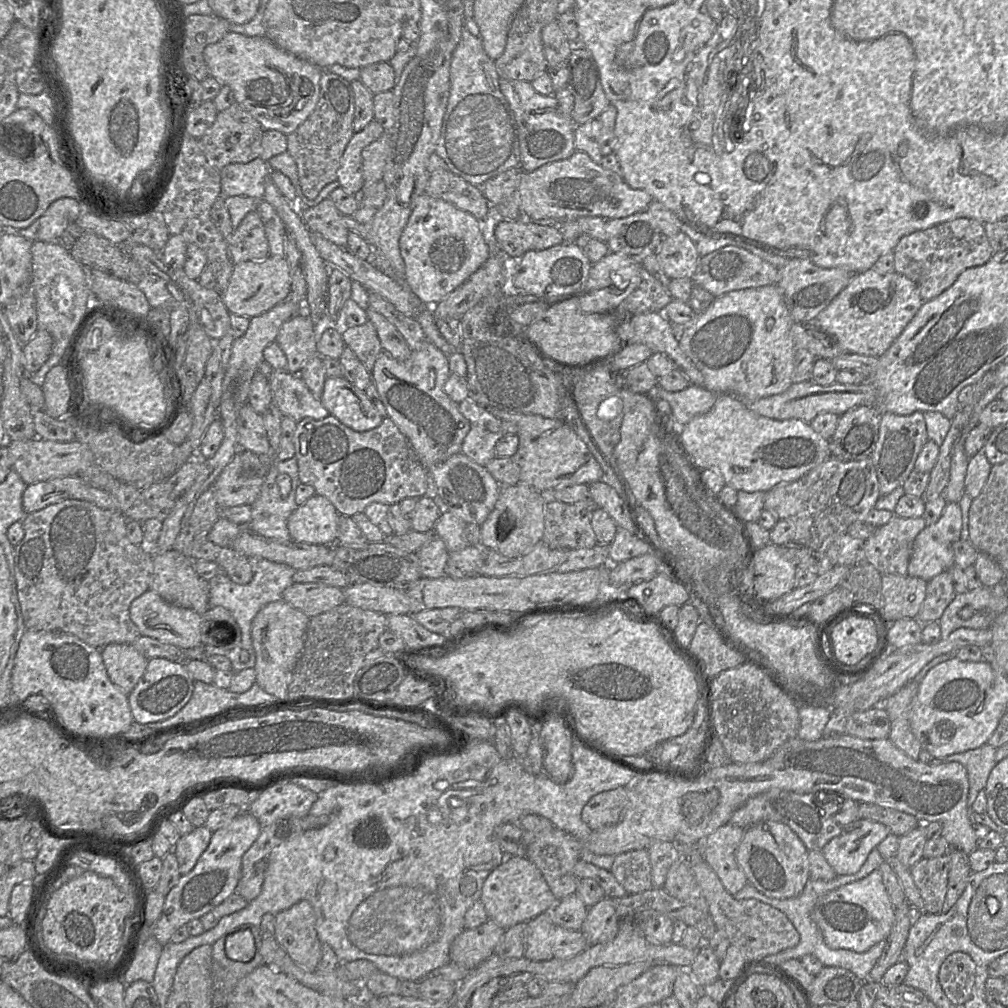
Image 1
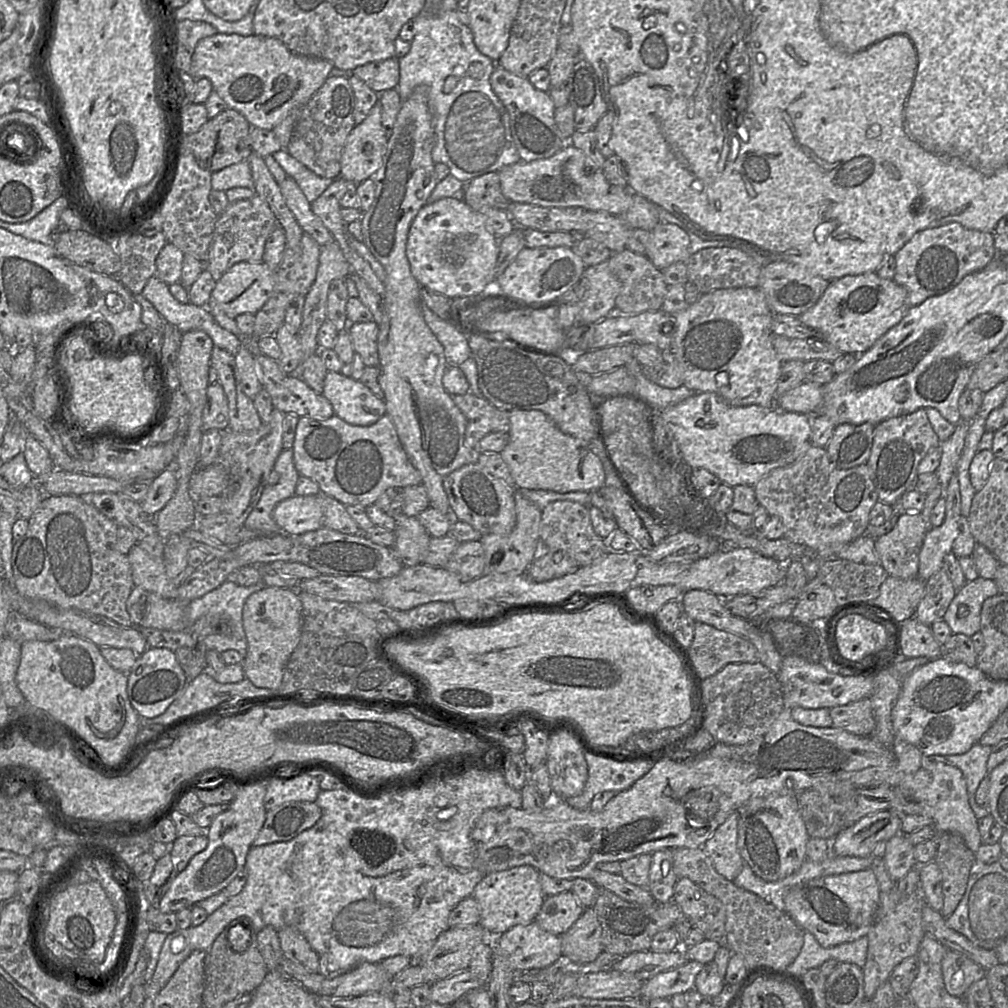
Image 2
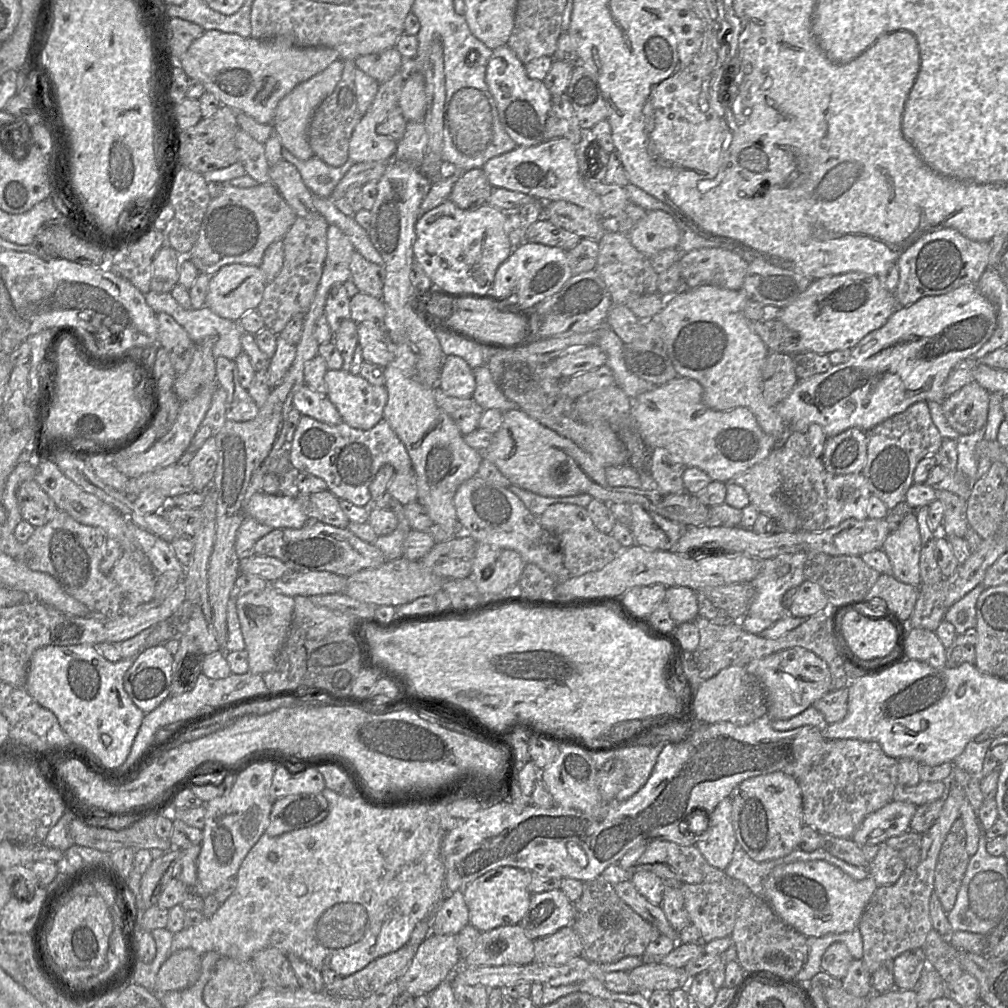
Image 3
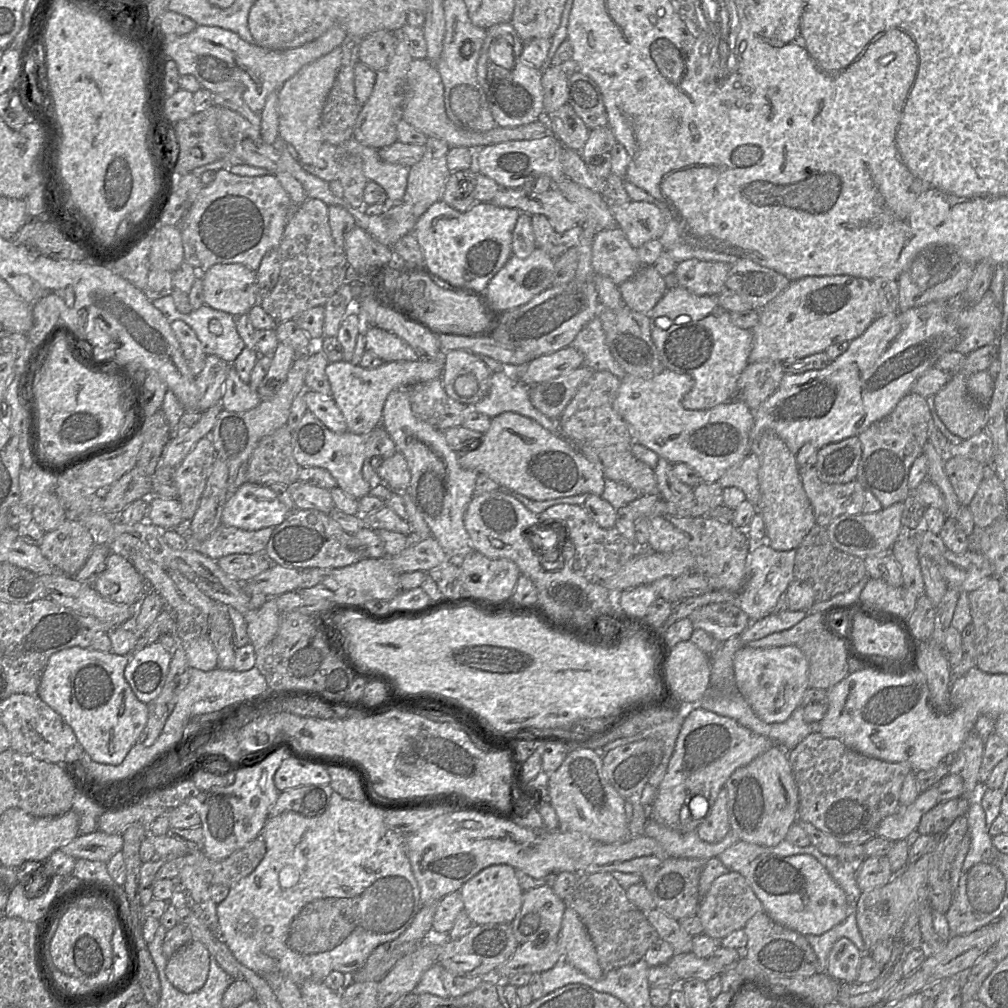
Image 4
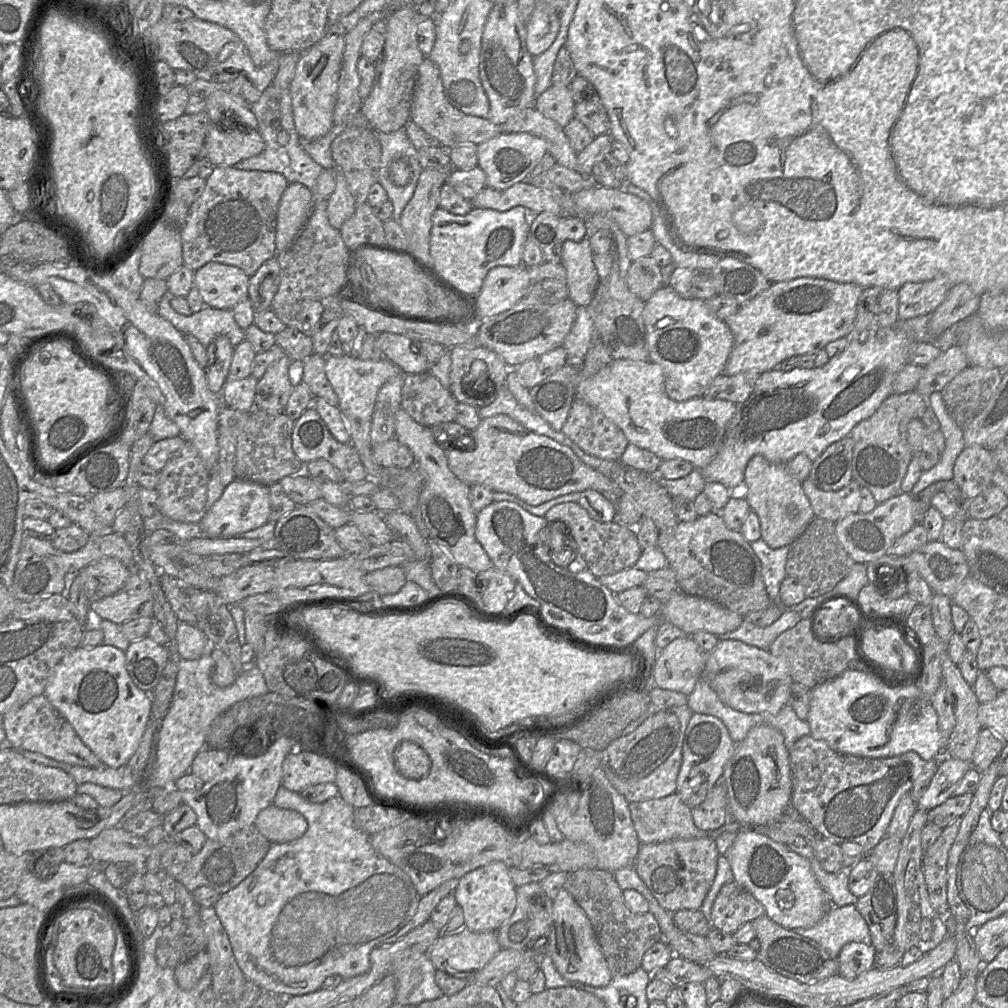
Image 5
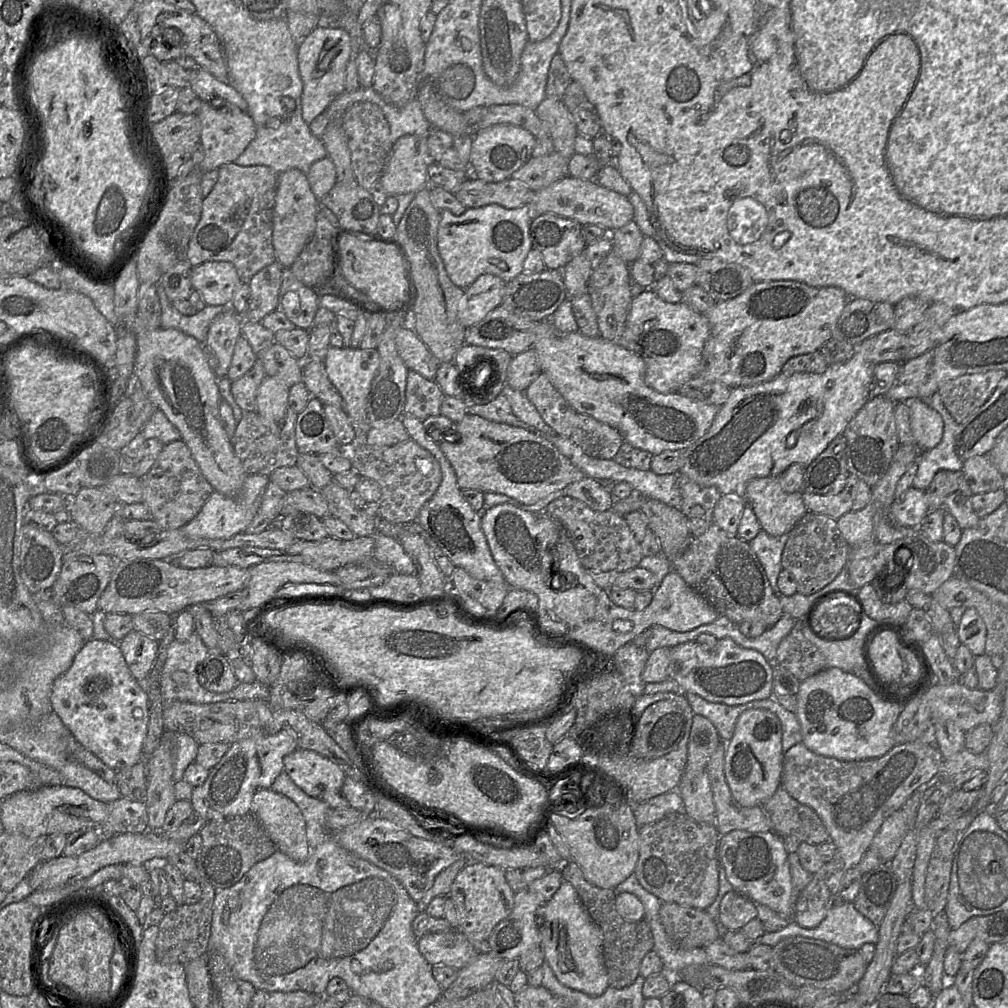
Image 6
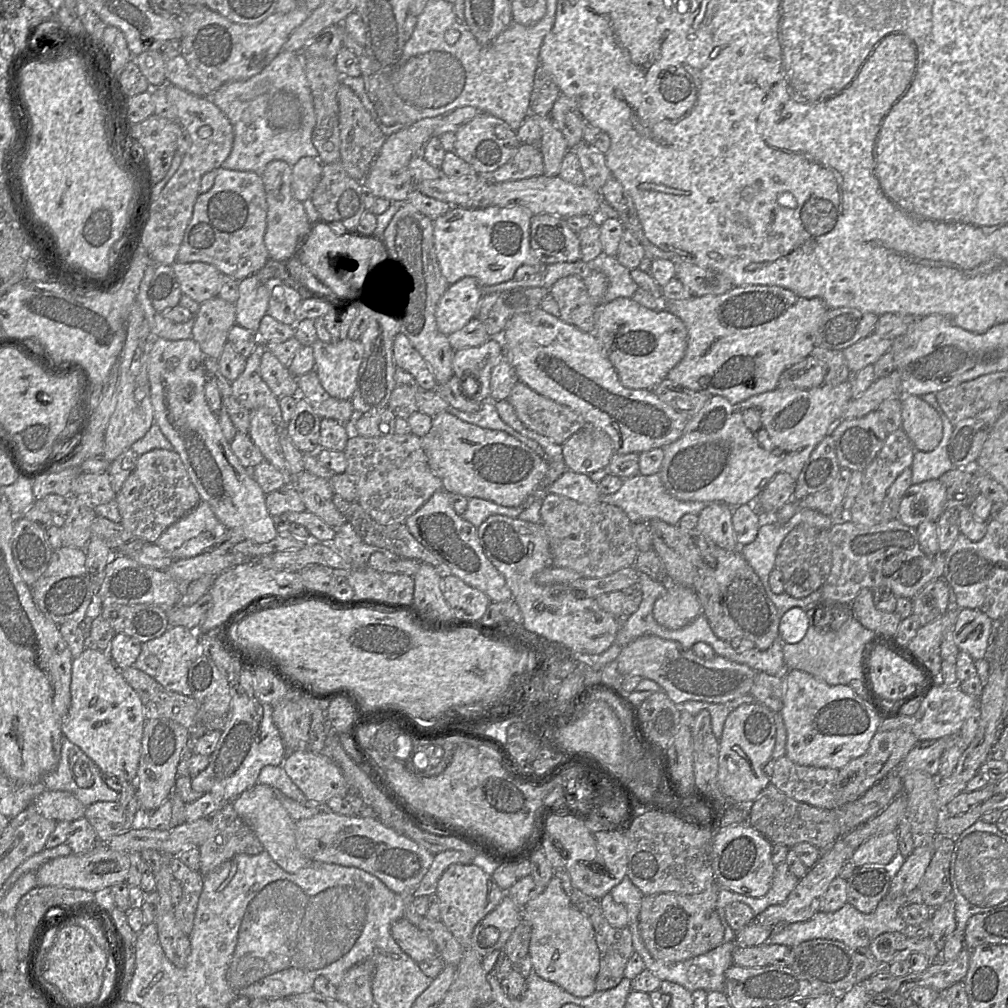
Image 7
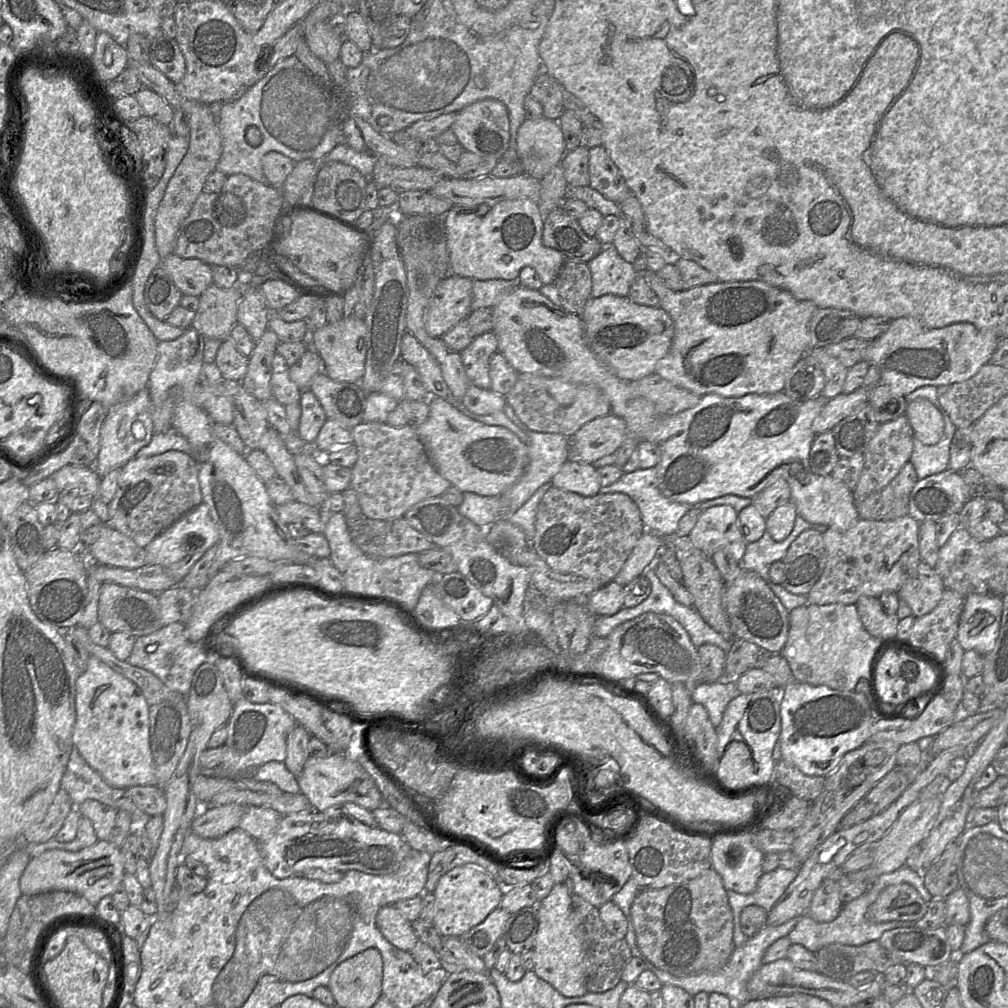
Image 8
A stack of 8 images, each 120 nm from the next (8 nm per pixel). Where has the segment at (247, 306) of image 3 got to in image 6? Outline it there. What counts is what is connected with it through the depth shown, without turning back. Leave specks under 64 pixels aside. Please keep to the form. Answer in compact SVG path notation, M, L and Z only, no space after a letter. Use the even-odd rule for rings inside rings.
M206 261L191 267L191 283L206 305L229 306L241 277L234 265L226 261Z

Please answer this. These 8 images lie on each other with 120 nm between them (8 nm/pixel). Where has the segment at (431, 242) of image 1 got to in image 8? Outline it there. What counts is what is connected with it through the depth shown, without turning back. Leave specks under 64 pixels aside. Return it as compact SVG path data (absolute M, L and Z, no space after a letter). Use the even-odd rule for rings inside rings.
M528 198L504 200L495 204L481 204L475 207L453 205L445 214L447 250L452 273L471 280L518 281L520 271L524 267L531 267L538 273L543 285L552 285L566 259L559 251L543 245L543 218L538 202Z

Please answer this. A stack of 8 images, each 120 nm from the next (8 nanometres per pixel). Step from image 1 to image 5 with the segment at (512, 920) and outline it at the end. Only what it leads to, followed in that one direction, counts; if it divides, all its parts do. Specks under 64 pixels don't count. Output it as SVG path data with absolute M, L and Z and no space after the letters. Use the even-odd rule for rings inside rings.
M492 862L465 874L458 880L453 895L463 911L465 927L474 932L496 931L516 908L516 887L503 862Z

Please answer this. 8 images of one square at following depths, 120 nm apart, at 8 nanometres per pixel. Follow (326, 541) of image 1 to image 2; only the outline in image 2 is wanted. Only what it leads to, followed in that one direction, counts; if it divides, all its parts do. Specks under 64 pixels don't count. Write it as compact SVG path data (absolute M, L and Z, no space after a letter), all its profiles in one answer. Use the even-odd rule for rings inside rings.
M321 493L314 496L294 495L279 502L273 518L282 532L299 535L323 527Z

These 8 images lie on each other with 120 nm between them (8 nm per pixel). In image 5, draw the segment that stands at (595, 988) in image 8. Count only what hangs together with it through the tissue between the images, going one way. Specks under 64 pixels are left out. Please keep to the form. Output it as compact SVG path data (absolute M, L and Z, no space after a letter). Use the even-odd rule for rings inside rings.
M580 869L567 873L563 887L589 918L612 978L629 975L642 967L645 952L663 940L658 922L651 912L636 914L626 906L623 891L613 873L600 869Z

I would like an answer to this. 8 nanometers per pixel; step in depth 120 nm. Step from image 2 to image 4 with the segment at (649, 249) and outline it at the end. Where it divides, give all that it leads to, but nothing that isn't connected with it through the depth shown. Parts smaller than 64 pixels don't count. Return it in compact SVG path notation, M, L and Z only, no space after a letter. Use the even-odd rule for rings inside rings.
M630 201L621 205L609 203L609 208L616 225L634 249L650 240L658 240L664 233L665 213L655 204Z

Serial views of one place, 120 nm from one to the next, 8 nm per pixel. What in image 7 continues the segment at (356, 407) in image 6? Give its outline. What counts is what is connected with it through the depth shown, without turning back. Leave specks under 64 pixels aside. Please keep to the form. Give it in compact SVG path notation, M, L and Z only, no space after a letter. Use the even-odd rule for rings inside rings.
M346 338L326 343L317 339L312 347L315 370L324 389L335 398L351 400L364 354L362 342Z

